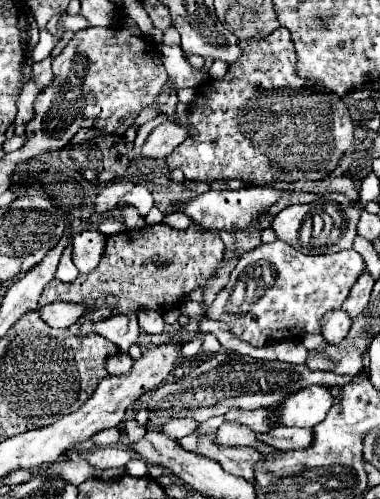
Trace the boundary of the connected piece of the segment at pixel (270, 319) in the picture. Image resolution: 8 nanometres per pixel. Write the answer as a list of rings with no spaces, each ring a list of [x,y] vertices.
[[[280,241],[260,245],[242,255],[228,285],[212,303],[208,317],[224,317],[230,331],[254,347],[282,339],[300,341],[306,333],[320,333],[318,319],[326,311],[342,307],[362,267],[364,259],[354,249],[332,255],[302,255]]]

